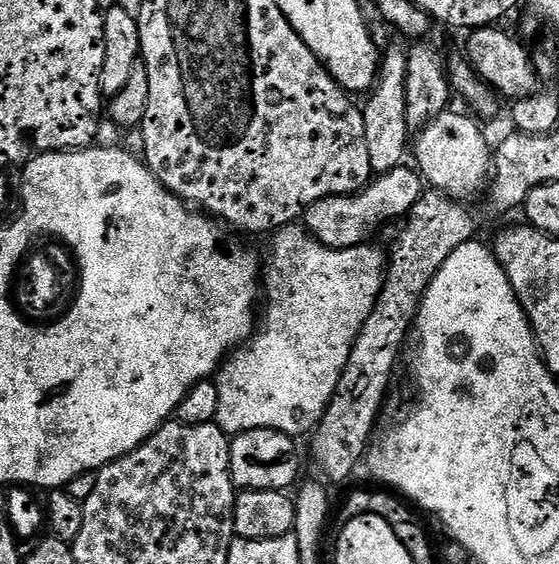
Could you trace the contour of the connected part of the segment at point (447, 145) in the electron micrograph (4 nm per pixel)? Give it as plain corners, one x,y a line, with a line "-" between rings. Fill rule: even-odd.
449,109
424,127
418,134
421,136
415,139
415,167
422,180
433,186
430,188
434,192
453,200
473,201
486,190
491,175
491,145
489,149
484,133
477,128
478,120
465,115
456,115
453,109

